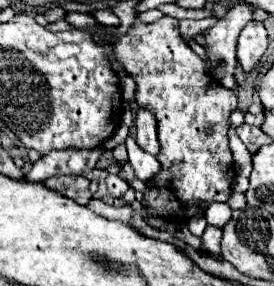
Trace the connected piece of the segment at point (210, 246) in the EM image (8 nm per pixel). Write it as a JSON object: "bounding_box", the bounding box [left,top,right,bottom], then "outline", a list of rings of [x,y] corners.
{"bounding_box":[202,225,222,261],"outline":[[[208,225],[202,239],[202,249],[204,253],[208,253],[210,257],[214,257],[216,261],[222,261],[222,251],[220,251],[220,239],[222,239],[222,229]]]}

